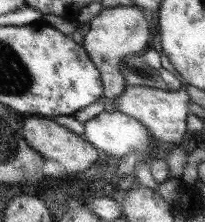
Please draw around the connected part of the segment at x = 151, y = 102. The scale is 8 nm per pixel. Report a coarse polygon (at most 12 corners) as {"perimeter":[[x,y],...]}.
{"perimeter":[[125,86],[111,102],[161,142],[186,133],[188,95]]}

